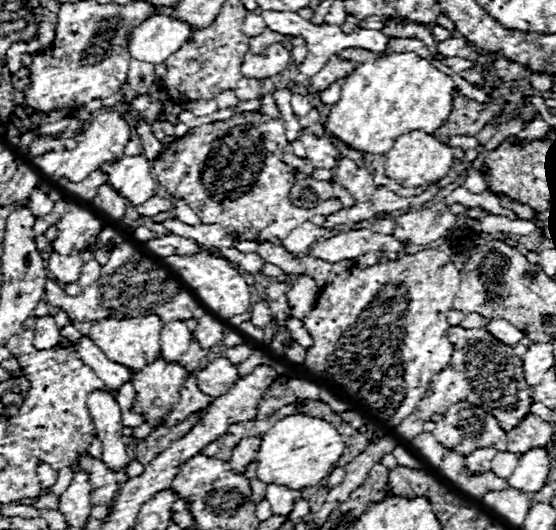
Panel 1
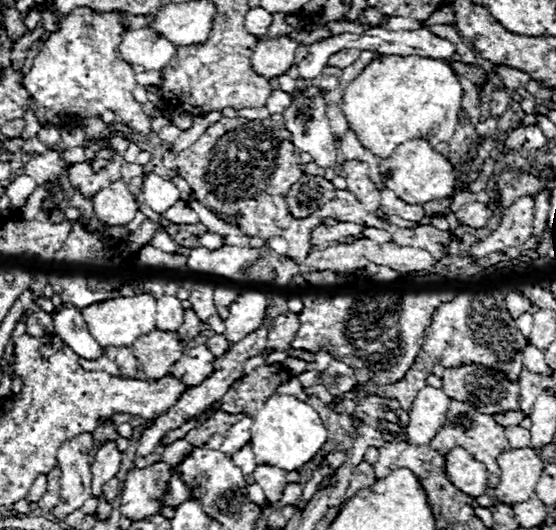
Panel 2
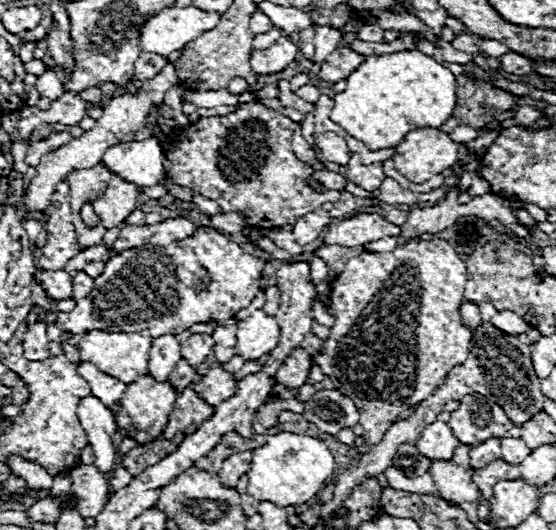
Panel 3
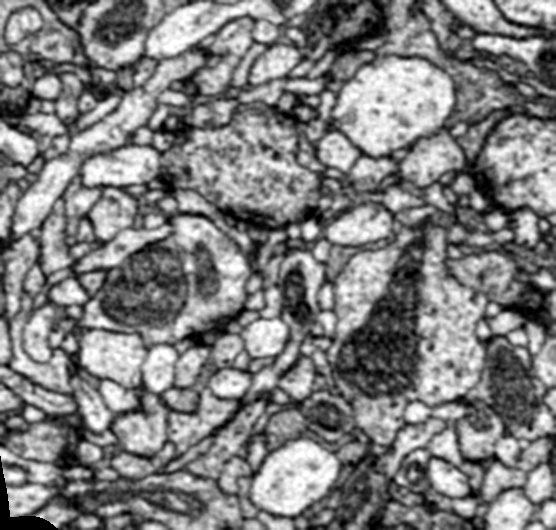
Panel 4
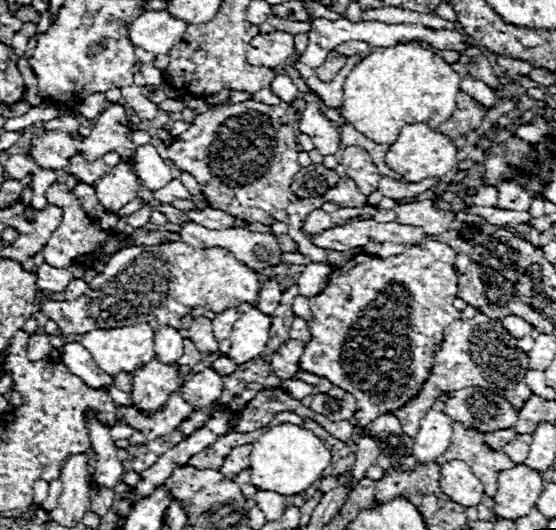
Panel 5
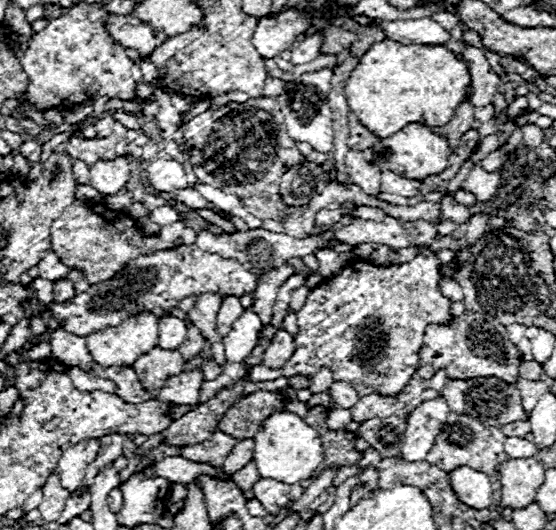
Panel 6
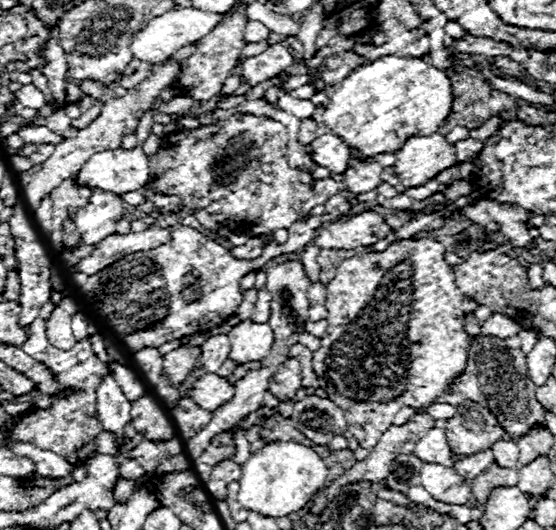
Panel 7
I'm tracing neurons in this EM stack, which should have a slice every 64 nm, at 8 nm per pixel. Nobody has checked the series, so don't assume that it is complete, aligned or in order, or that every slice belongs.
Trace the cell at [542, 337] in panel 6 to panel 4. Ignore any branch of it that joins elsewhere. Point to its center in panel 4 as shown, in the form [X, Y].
[548, 365]

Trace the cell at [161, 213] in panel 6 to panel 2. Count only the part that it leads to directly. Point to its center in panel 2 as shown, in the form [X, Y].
[161, 241]

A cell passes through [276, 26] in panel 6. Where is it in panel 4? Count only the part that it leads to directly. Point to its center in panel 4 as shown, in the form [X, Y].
[280, 60]

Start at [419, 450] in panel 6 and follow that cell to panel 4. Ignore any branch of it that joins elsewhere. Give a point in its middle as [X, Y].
[445, 446]

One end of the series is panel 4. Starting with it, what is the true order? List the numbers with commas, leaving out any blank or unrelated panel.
4, 7, 3, 1, 5, 2, 6

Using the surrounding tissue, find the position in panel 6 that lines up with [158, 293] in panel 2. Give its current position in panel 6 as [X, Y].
[159, 319]

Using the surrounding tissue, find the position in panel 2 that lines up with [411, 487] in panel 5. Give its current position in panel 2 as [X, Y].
[411, 471]

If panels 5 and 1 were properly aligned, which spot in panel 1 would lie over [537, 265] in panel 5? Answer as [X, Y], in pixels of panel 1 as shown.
[533, 271]

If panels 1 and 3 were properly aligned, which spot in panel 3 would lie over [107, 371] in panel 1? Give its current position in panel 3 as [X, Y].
[99, 382]

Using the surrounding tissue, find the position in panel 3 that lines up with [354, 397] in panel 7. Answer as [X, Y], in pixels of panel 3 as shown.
[365, 391]

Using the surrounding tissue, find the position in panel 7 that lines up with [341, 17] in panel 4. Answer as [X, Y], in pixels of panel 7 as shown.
[336, 20]

